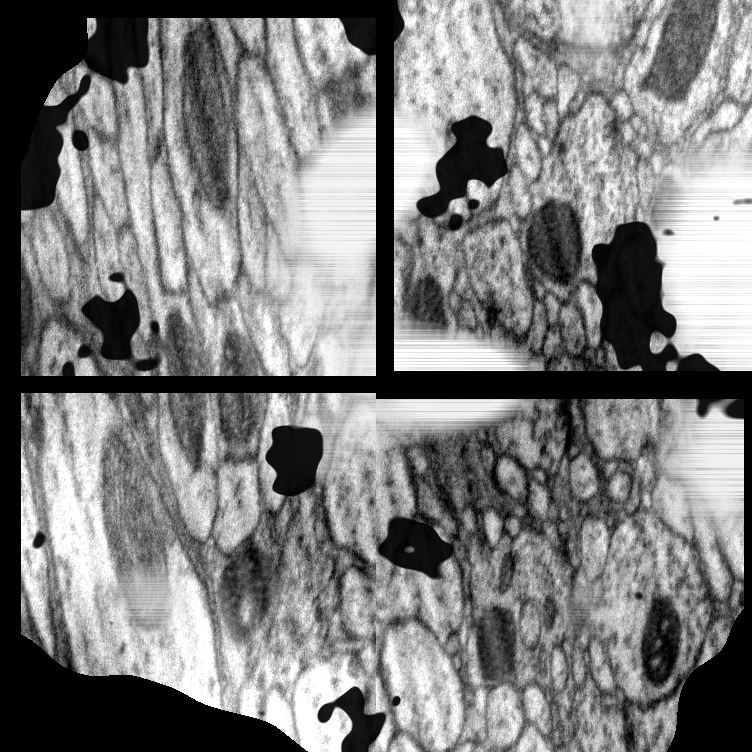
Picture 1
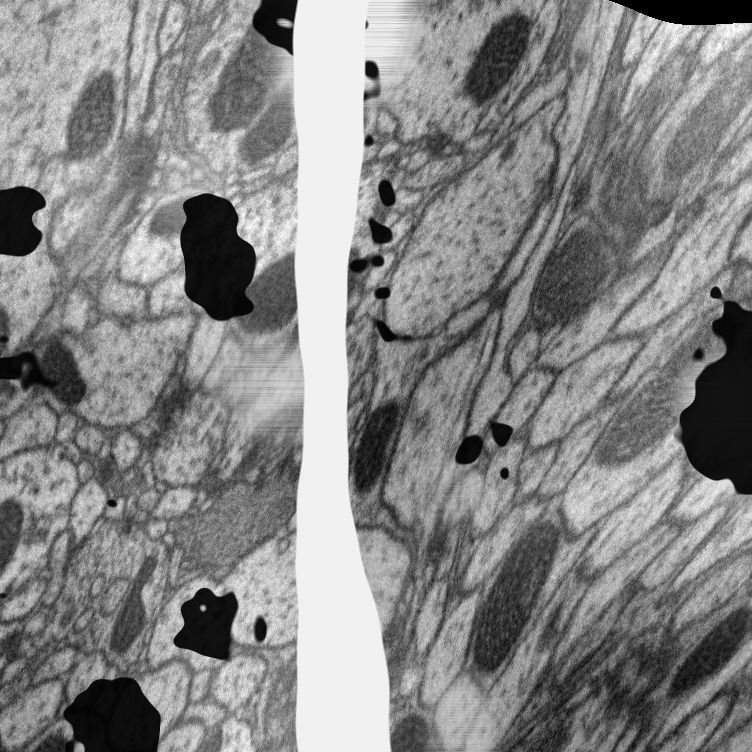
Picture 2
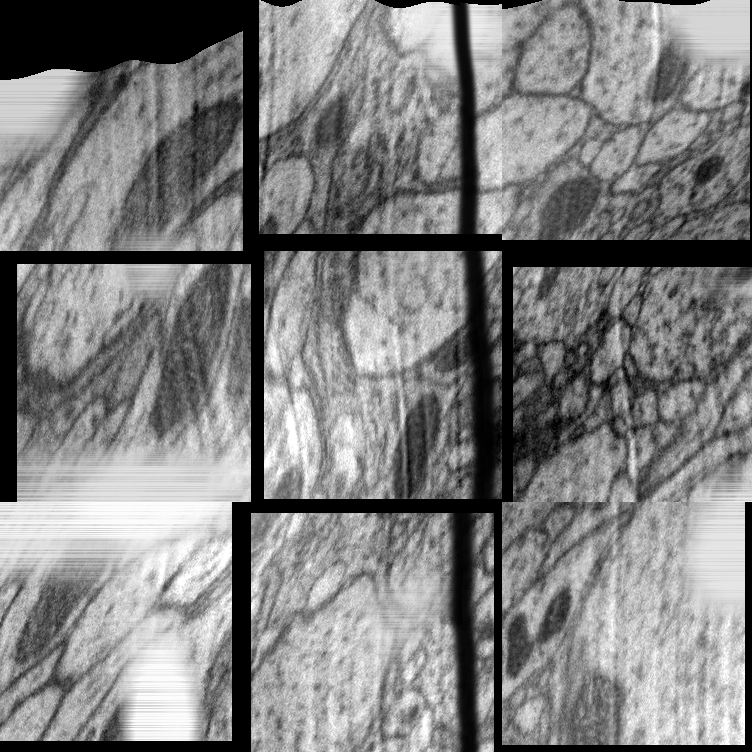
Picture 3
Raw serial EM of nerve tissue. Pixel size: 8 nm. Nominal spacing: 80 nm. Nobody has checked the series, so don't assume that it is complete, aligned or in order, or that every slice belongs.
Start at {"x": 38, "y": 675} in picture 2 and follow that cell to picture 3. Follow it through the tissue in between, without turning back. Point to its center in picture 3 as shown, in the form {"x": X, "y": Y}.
{"x": 632, "y": 181}

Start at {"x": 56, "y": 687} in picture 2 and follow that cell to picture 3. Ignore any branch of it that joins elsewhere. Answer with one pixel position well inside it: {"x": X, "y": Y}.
{"x": 675, "y": 130}

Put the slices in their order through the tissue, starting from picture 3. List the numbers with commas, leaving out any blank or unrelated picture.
3, 1, 2

